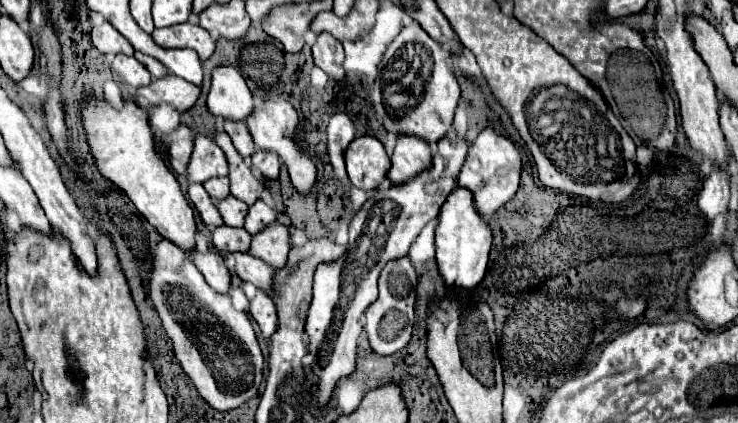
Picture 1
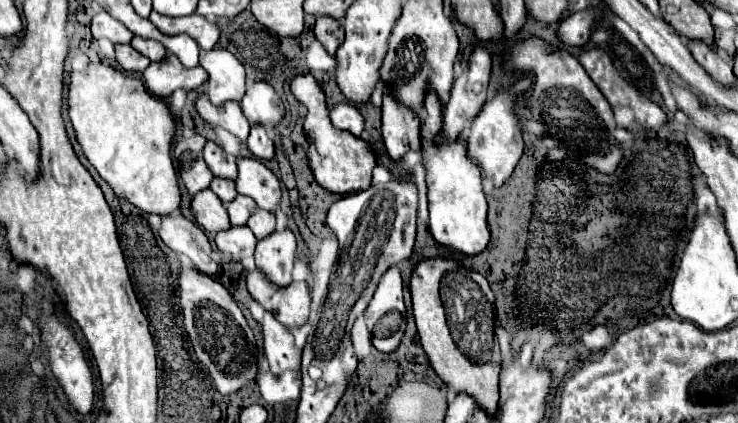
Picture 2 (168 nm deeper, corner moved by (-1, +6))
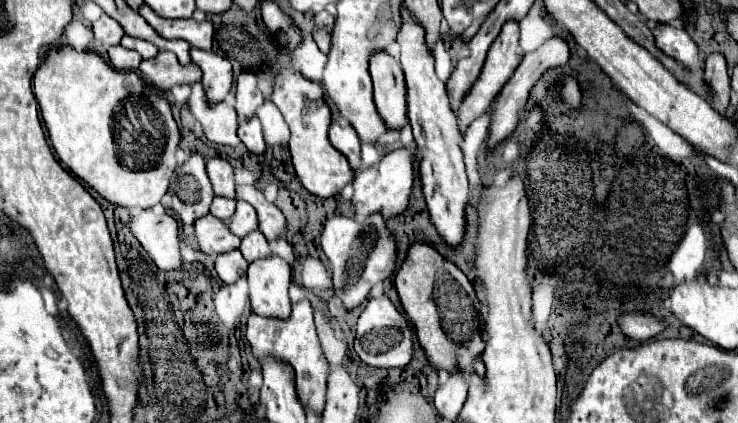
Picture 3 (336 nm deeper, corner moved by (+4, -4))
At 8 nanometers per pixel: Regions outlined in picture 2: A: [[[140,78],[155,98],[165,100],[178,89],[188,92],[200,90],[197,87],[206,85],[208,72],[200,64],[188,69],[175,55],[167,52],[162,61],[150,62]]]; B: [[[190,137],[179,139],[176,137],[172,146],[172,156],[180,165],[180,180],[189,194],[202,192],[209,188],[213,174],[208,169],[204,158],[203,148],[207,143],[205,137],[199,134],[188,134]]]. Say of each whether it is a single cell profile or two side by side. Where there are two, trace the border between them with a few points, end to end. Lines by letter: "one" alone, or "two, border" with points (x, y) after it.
A: one
B: one

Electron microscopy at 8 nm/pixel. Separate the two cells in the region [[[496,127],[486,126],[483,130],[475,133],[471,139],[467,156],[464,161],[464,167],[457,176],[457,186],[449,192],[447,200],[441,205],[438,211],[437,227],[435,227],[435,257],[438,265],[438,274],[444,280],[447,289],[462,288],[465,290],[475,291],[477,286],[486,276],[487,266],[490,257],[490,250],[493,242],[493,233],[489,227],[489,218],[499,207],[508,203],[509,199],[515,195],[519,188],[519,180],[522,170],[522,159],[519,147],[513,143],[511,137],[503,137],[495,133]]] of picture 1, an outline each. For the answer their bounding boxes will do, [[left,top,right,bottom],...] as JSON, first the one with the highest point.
[[457,126,522,220],[434,184,493,291]]

